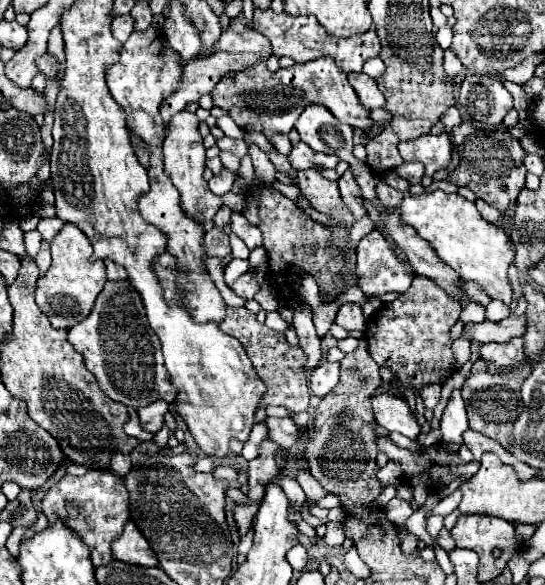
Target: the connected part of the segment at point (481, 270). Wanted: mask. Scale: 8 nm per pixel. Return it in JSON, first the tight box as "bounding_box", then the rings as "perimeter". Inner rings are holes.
{"bounding_box":[399,190,515,304],"perimeter":[[[441,190],[423,192],[419,196],[407,192],[399,210],[403,222],[413,226],[417,234],[437,250],[437,256],[457,270],[465,282],[477,280],[493,300],[511,304],[513,290],[507,270],[515,258],[515,246],[503,228],[481,218],[475,202],[469,202],[459,194],[445,194]]]}

